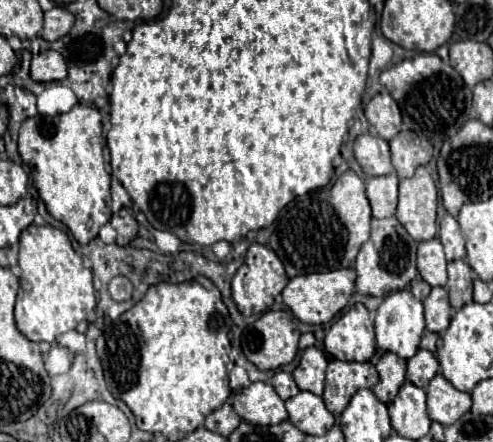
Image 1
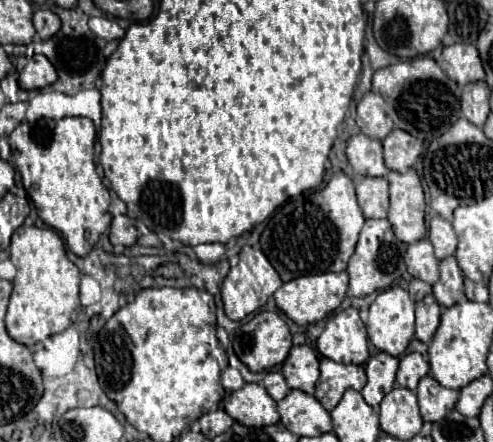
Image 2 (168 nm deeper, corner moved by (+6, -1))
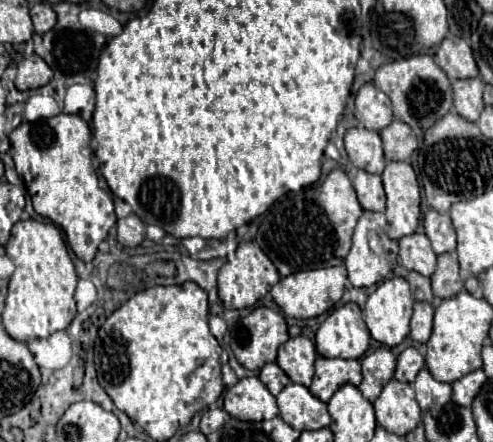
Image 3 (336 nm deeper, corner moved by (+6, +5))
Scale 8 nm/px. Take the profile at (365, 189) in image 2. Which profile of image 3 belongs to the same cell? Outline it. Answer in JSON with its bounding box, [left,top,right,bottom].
[353,170,385,212]

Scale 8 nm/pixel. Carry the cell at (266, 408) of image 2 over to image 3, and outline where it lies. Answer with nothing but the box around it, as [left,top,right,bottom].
[224,378,279,422]

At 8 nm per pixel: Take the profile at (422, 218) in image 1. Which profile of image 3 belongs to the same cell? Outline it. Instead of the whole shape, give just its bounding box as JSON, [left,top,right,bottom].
[383,162,419,240]

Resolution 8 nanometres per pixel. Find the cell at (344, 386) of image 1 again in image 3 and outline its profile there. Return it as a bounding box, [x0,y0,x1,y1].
[309,358,361,402]

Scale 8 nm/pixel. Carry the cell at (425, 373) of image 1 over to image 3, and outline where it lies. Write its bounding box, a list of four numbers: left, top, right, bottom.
[395,348,425,382]

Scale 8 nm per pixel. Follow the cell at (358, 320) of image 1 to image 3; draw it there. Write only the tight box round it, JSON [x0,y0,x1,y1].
[315,302,371,360]

